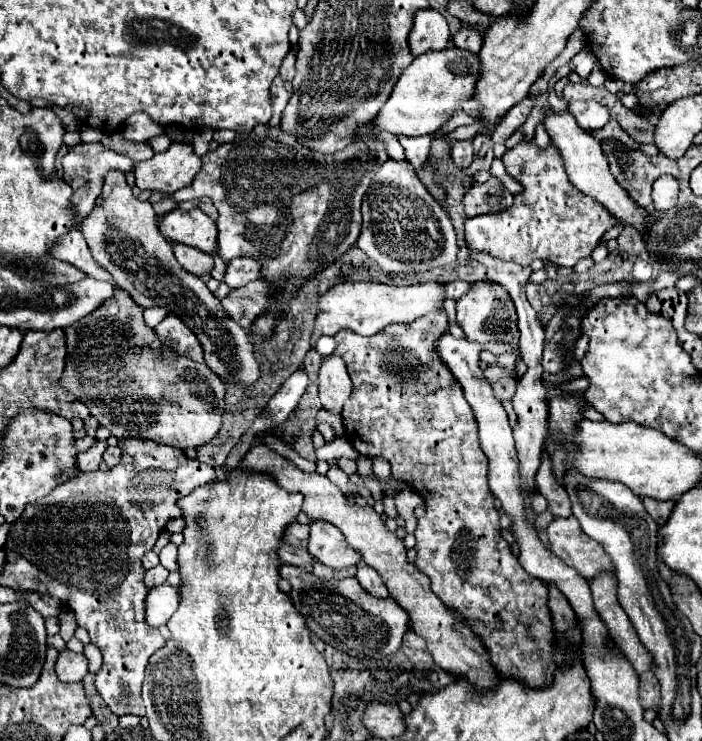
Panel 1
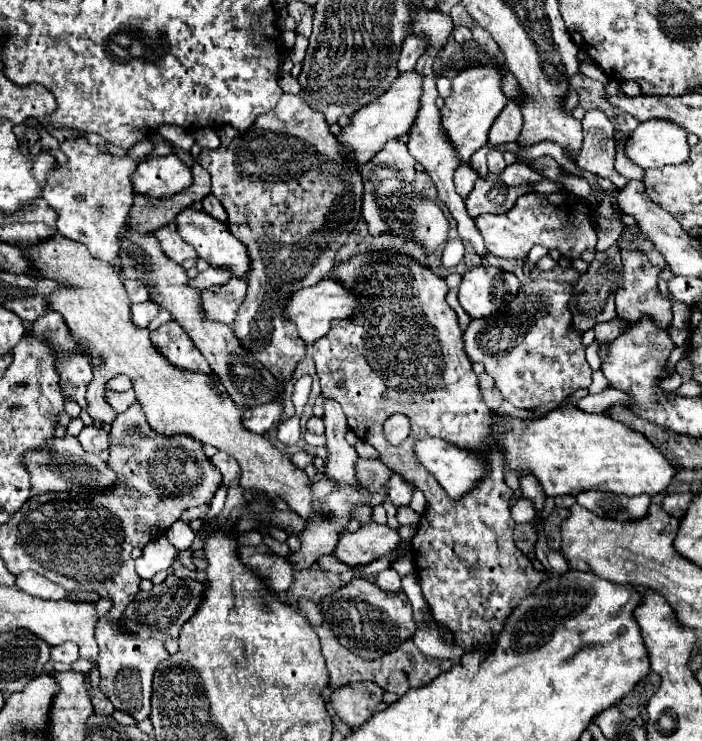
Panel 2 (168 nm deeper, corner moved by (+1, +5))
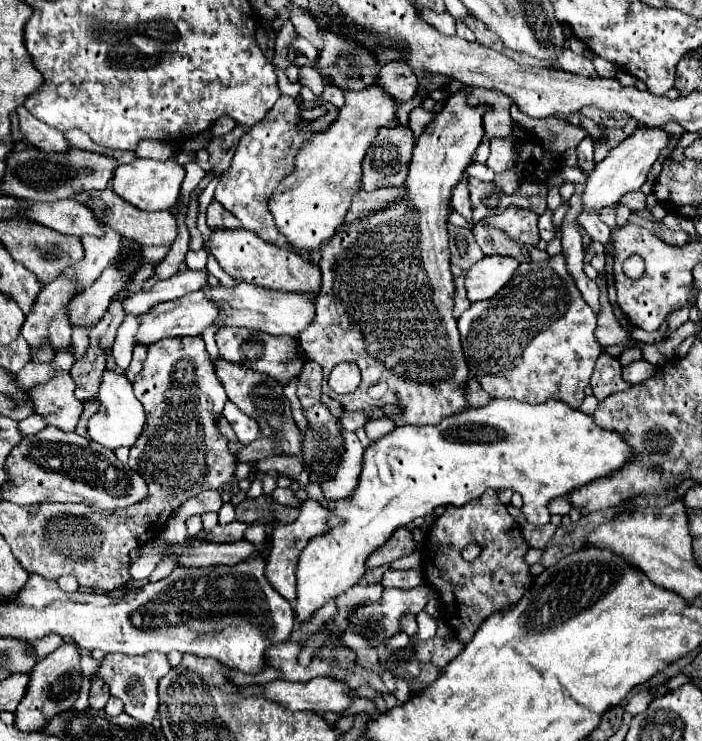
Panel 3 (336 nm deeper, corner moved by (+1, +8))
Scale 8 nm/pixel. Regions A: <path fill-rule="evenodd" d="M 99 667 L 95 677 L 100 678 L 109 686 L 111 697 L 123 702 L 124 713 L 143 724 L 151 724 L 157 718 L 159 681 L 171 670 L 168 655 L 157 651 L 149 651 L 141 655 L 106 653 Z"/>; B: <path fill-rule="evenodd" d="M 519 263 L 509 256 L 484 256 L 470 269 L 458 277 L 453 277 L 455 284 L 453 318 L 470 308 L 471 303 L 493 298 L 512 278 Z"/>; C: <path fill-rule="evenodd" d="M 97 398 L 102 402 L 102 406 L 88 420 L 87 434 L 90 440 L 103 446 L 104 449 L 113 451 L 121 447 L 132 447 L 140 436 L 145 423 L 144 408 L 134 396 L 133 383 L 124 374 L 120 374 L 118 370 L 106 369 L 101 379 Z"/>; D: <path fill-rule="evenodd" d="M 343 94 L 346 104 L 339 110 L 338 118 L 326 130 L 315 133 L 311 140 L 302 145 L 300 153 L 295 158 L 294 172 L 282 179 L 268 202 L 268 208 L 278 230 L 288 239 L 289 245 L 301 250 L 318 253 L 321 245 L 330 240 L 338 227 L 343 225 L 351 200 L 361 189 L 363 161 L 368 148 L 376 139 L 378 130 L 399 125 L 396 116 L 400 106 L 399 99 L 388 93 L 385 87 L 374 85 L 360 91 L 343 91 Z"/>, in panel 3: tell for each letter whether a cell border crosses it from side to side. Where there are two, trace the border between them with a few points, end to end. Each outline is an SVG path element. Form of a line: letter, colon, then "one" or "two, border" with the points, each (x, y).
A: one
B: two, border (464, 274), (466, 297), (471, 302)
C: one
D: one

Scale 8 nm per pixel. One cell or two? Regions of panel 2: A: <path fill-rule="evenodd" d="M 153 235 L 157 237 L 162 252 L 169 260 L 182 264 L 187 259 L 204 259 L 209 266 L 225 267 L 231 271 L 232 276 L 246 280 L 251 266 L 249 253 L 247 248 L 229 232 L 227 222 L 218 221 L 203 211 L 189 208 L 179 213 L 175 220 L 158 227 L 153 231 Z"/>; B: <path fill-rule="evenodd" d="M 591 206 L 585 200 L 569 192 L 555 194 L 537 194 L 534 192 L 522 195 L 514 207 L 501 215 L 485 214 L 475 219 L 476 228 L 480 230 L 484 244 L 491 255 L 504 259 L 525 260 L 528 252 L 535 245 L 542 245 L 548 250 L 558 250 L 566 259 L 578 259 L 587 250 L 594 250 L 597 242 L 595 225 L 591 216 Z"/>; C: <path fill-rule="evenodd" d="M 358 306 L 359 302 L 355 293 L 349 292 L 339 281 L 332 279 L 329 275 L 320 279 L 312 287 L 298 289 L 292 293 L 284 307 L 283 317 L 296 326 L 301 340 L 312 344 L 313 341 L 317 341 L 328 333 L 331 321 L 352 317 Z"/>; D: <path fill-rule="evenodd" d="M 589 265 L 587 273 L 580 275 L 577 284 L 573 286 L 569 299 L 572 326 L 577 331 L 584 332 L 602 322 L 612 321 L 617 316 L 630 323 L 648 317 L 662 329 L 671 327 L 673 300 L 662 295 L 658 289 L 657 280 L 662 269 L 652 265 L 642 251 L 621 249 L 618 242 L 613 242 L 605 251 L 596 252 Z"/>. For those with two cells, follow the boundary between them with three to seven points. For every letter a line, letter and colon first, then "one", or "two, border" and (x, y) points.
A: two, border (175, 220), (177, 232), (194, 249), (199, 257)
B: one
C: one
D: two, border (621, 249), (622, 280), (614, 294), (614, 305), (617, 315)

